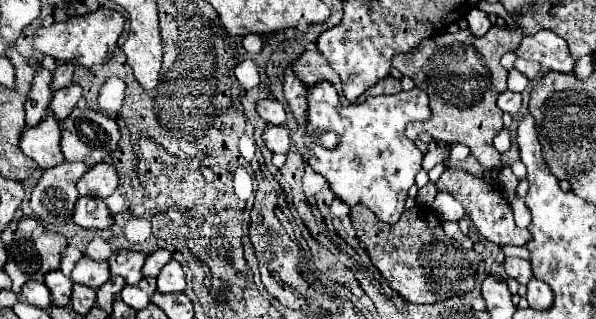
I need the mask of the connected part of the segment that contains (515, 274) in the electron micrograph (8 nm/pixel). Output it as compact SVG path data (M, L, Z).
M508 257L506 263L504 263L504 269L506 269L510 279L516 279L522 285L526 285L532 279L532 267L530 267L530 263L526 259Z

